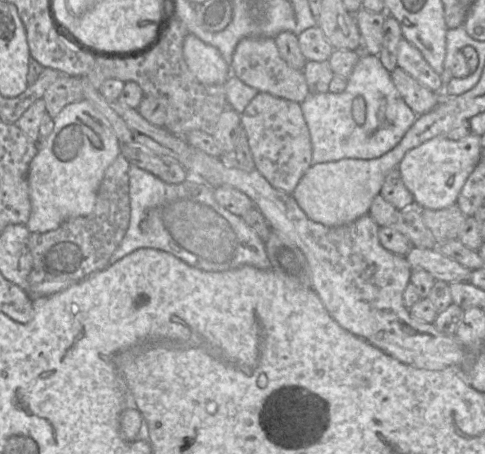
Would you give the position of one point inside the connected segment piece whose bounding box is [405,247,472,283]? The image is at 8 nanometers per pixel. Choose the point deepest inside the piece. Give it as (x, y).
(442, 268)

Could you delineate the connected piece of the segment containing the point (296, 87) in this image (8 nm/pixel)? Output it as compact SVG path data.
M244 38L236 46L230 62L231 74L243 83L279 98L301 103L310 94L302 71L291 67L279 54L272 38Z

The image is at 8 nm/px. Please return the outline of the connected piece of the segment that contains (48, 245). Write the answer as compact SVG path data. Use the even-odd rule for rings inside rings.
M120 154L107 168L99 186L92 213L68 219L57 229L31 232L28 247L32 269L80 282L109 266L111 257L122 242L130 224L131 207L128 169L130 163Z

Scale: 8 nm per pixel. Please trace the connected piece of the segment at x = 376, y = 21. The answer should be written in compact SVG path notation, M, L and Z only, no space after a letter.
M362 8L353 15L362 36L362 44L357 50L362 54L378 57L385 38L384 23L389 15L386 12L376 13Z

